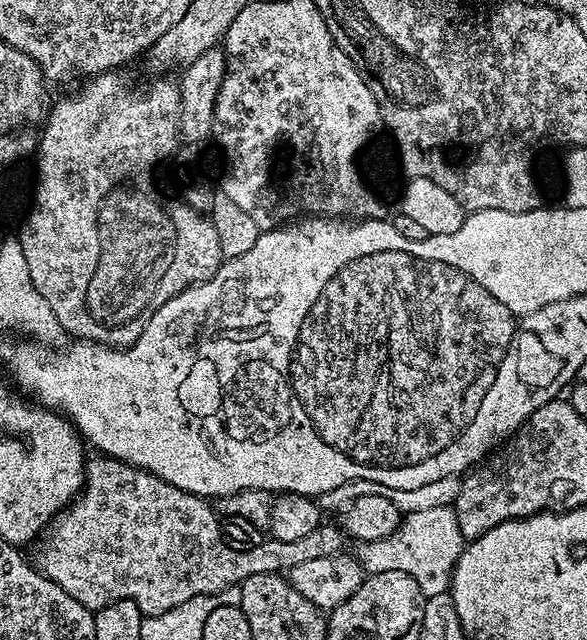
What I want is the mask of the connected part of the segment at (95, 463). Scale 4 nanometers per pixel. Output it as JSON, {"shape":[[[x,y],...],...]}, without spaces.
{"shape":[[[109,457],[94,458],[91,458],[86,464],[86,477],[78,498],[63,510],[59,518],[51,522],[48,530],[41,536],[40,542],[37,544],[37,547],[39,546],[38,559],[36,558],[38,570],[43,575],[47,575],[56,585],[60,585],[60,589],[64,589],[64,593],[76,597],[76,601],[80,601],[80,605],[84,605],[89,611],[98,611],[101,607],[107,607],[109,603],[115,603],[121,599],[131,599],[132,601],[136,601],[136,605],[141,609],[143,616],[168,613],[172,609],[176,609],[176,605],[184,605],[184,601],[192,601],[192,597],[196,597],[197,595],[221,596],[224,589],[237,587],[253,575],[288,573],[296,565],[301,565],[303,561],[313,561],[316,557],[332,557],[339,554],[345,548],[342,546],[348,543],[348,536],[341,526],[337,522],[330,523],[330,521],[326,521],[323,522],[321,527],[312,529],[312,533],[308,533],[308,537],[304,537],[300,541],[280,541],[273,537],[266,537],[263,538],[260,545],[256,545],[256,549],[244,549],[241,551],[231,545],[225,535],[223,535],[220,515],[217,515],[206,504],[209,502],[203,496],[193,495],[184,489],[176,489],[176,485],[168,485],[168,481],[156,477],[152,472],[134,467],[130,463],[125,463],[119,459],[111,459]]]}

